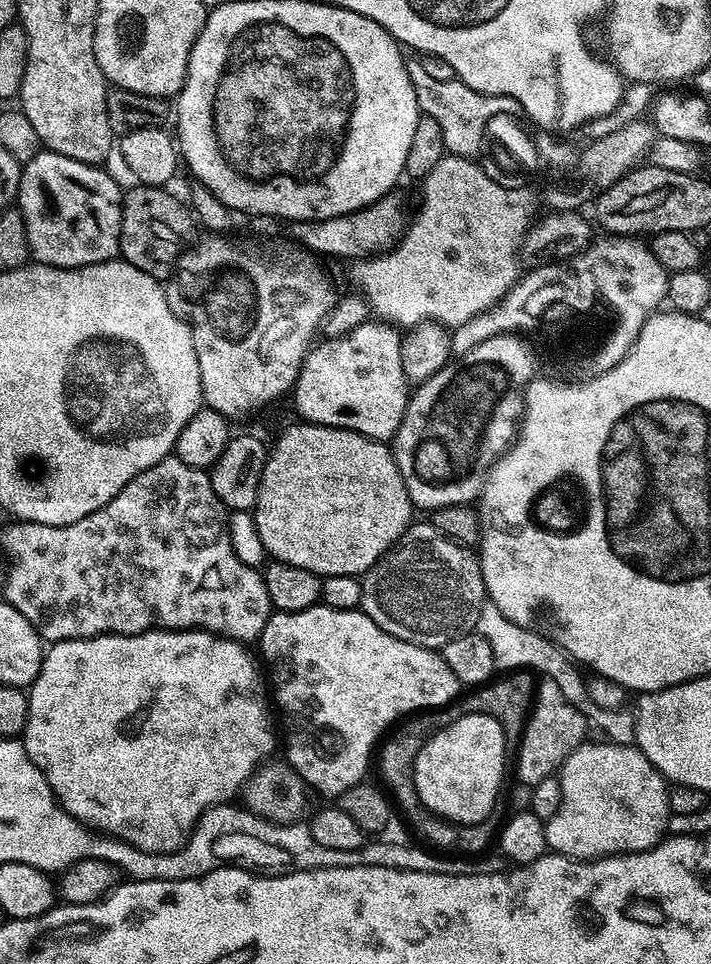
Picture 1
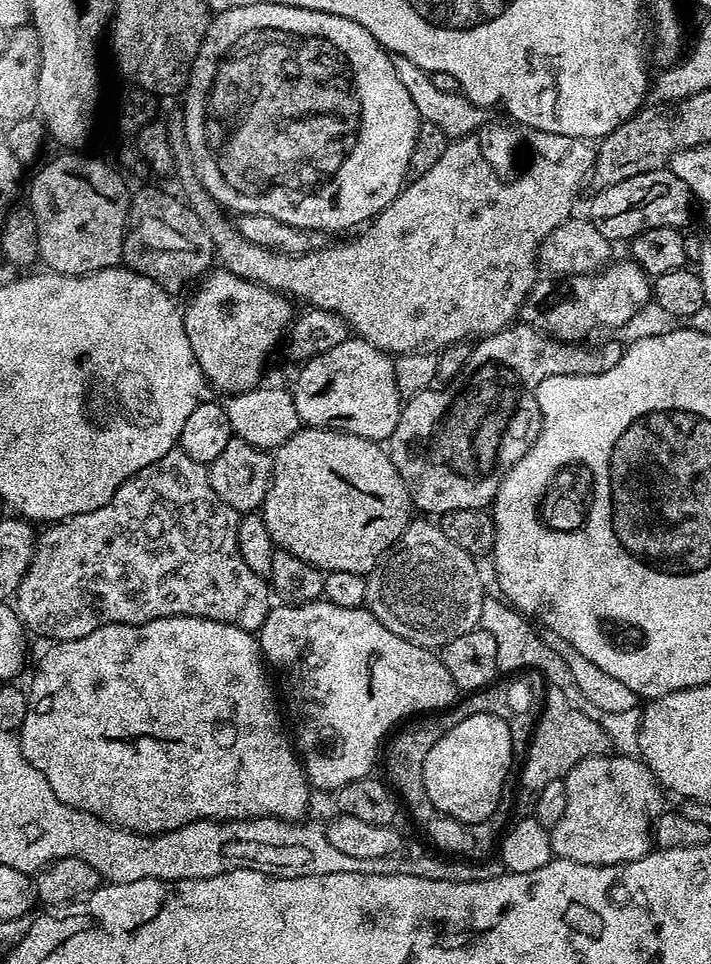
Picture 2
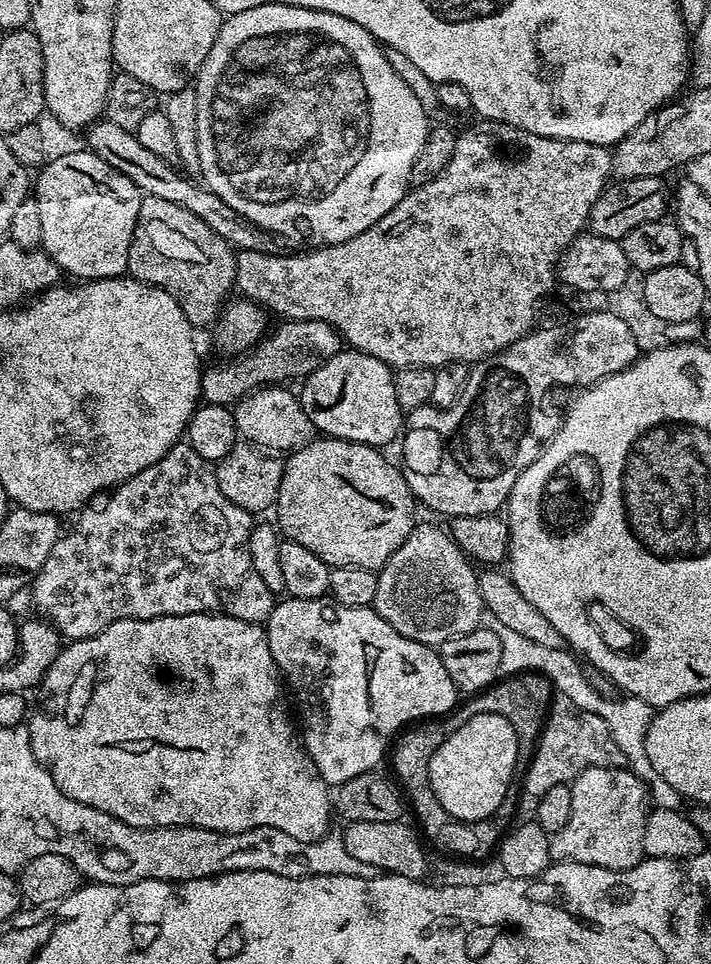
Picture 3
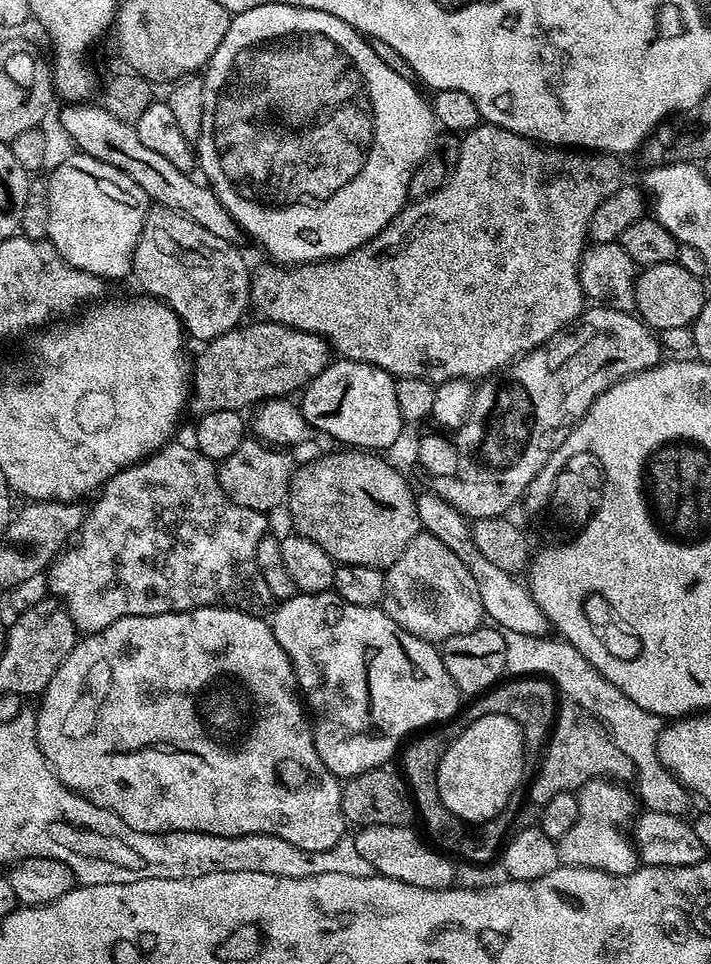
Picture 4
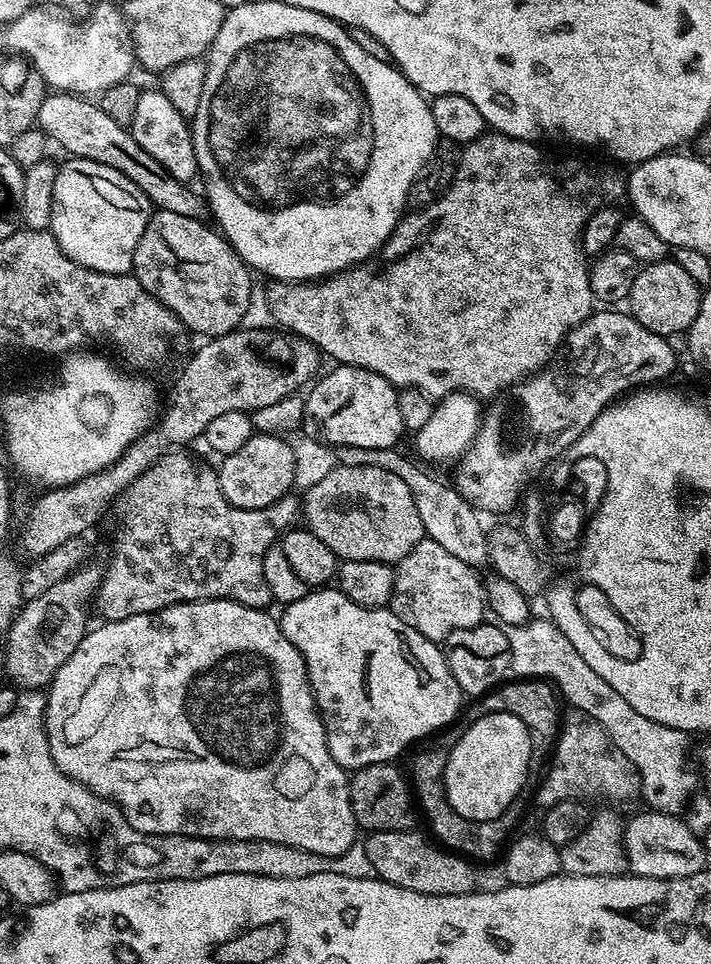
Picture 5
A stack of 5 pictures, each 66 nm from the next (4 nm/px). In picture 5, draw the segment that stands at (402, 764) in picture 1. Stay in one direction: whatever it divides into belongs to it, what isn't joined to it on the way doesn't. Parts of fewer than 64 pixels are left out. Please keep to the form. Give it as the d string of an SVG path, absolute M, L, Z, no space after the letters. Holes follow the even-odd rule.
M512 678L479 697L473 703L476 705L469 710L467 719L473 721L495 712L505 712L514 714L514 718L522 718L522 722L528 727L532 747L528 771L540 774L545 771L546 761L551 757L552 749L556 747L556 737L560 735L562 707L560 708L559 703L561 704L561 701L549 681L539 678ZM443 746L424 748L412 760L410 787L414 793L415 803L422 813L422 820L428 823L429 830L433 832L431 835L445 849L451 850L472 862L495 861L501 855L505 845L509 843L510 837L513 835L512 827L519 822L520 815L524 812L523 799L518 798L514 802L510 802L510 806L502 814L498 814L498 818L490 818L486 822L462 818L462 814L458 814L458 810L454 810L454 806L450 806L444 793L444 771L447 761L448 748Z

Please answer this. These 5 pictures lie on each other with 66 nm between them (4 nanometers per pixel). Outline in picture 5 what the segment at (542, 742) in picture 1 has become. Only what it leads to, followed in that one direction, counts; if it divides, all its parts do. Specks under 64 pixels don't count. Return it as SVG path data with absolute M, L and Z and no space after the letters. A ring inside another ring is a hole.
M569 707L563 713L560 735L556 737L556 747L552 749L550 763L547 765L542 779L544 781L541 782L540 789L536 792L536 800L544 810L567 800L612 802L608 800L632 800L640 796L640 775L634 762L630 762L630 758L626 758L626 754L622 754L622 750L612 747L601 724L594 722L594 718L590 718L590 714L574 707Z

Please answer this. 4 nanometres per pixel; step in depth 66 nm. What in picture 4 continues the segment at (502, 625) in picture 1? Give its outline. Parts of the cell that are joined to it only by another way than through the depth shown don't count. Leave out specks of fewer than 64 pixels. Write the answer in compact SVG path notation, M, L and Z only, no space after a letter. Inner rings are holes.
M504 630L506 642L506 669L513 677L538 676L551 680L557 693L564 700L572 700L582 710L586 710L594 718L598 718L601 724L612 735L614 746L630 758L636 775L635 783L640 783L638 800L647 810L659 813L672 814L687 817L688 807L694 801L693 793L689 792L683 784L679 783L666 766L658 758L658 738L662 727L661 717L650 714L650 710L642 710L638 702L630 702L614 682L606 682L586 658L574 646L570 646L563 638L555 638L551 635L542 637L530 637L529 634L516 634L511 630Z

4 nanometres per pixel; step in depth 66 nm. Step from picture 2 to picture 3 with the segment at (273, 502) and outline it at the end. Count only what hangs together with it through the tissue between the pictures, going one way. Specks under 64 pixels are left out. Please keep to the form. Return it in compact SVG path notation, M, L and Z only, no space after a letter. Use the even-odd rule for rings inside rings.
M333 436L312 439L304 447L295 449L284 460L284 473L274 505L274 520L283 535L318 554L329 568L362 566L379 570L394 550L406 542L418 523L418 501L412 495L404 472L396 469L380 452L383 451L371 444L339 440Z

